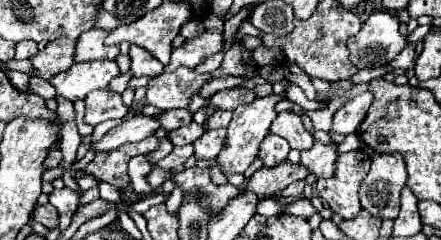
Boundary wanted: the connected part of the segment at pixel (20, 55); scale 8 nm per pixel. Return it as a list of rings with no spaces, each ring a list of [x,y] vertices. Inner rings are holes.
[[[20,41],[16,45],[16,59],[30,59],[38,53],[38,45],[34,41]]]

